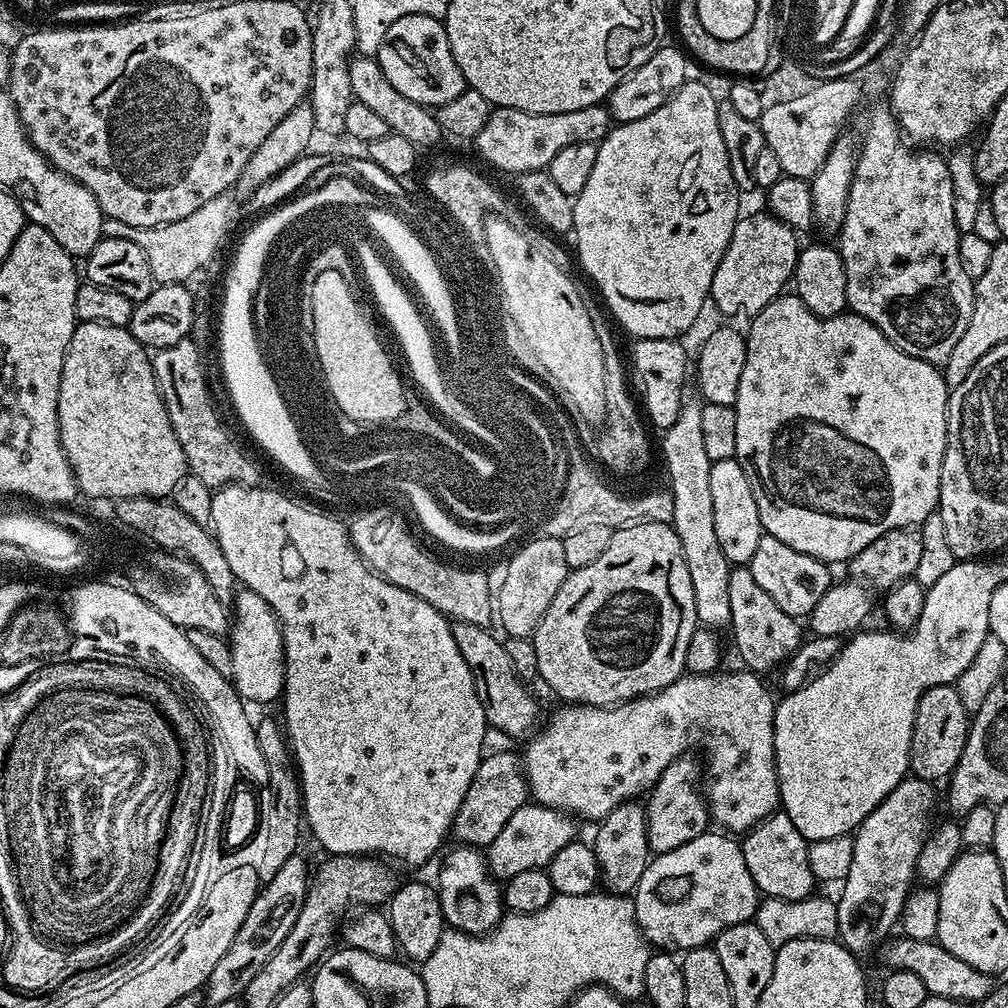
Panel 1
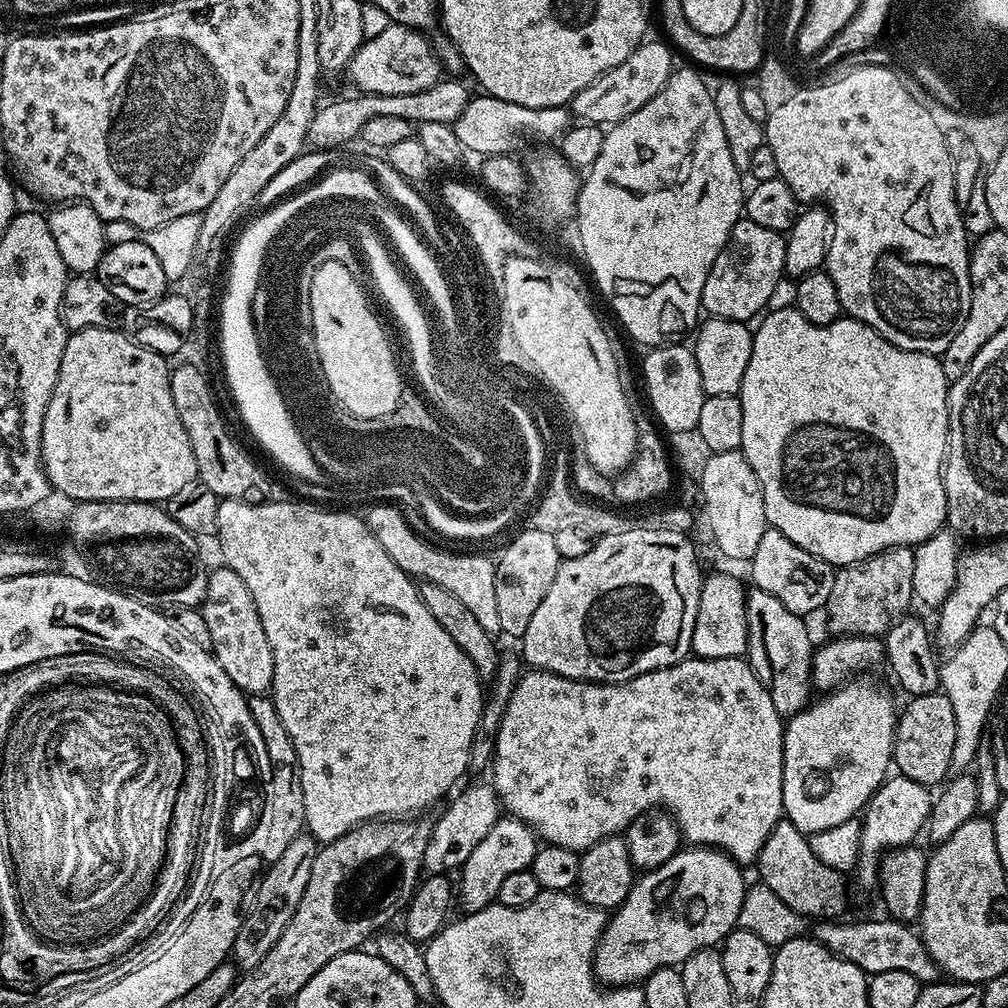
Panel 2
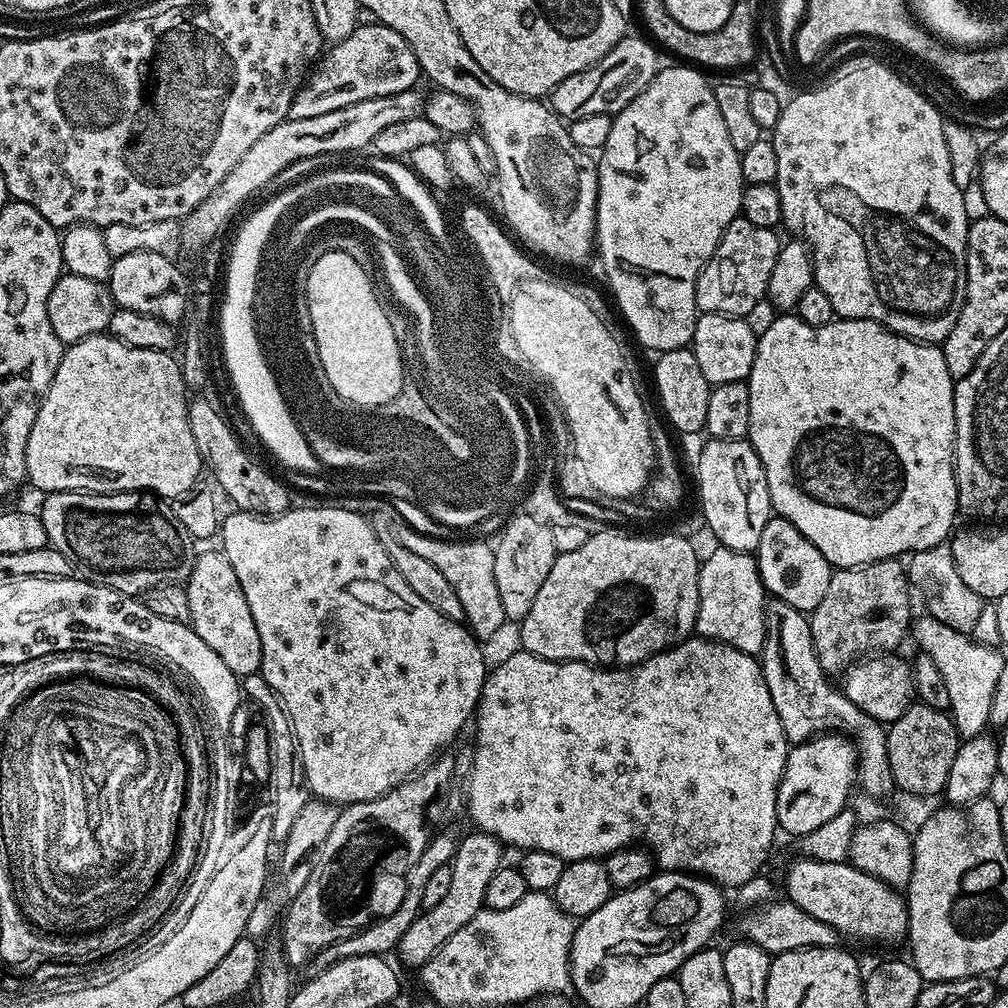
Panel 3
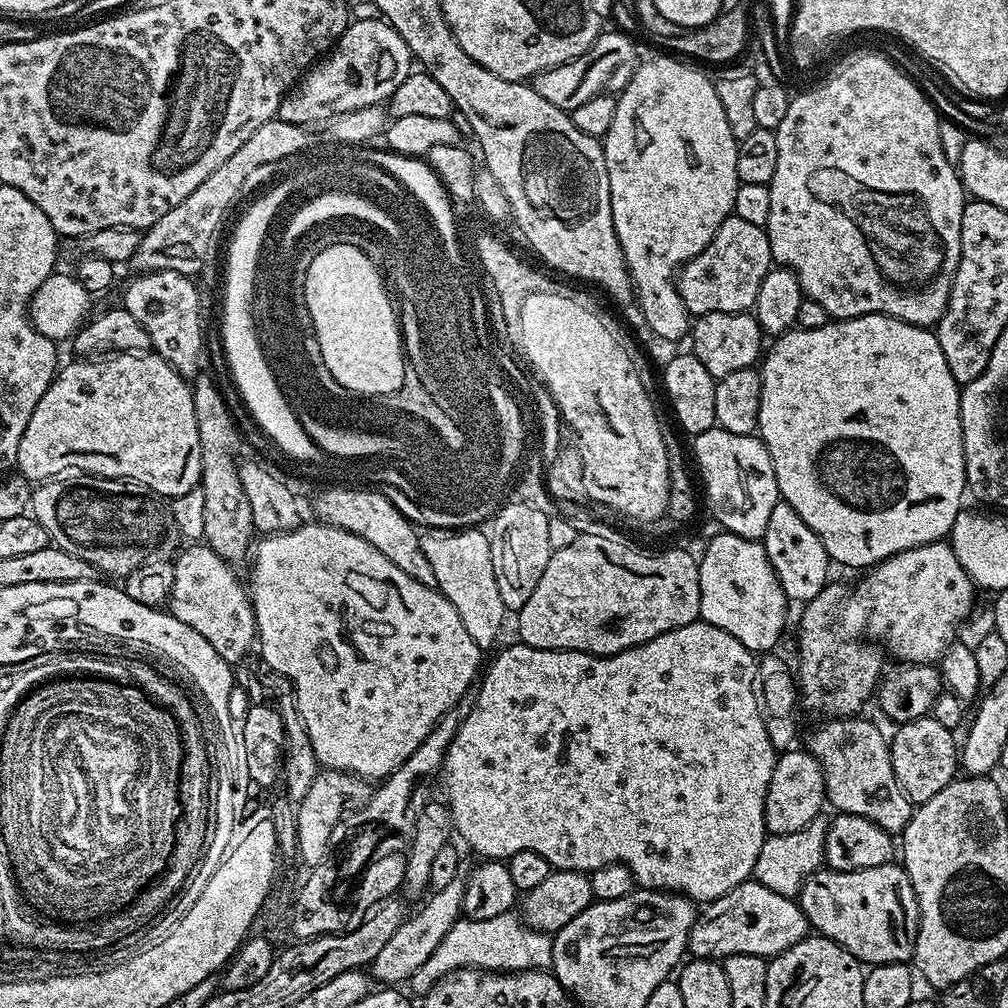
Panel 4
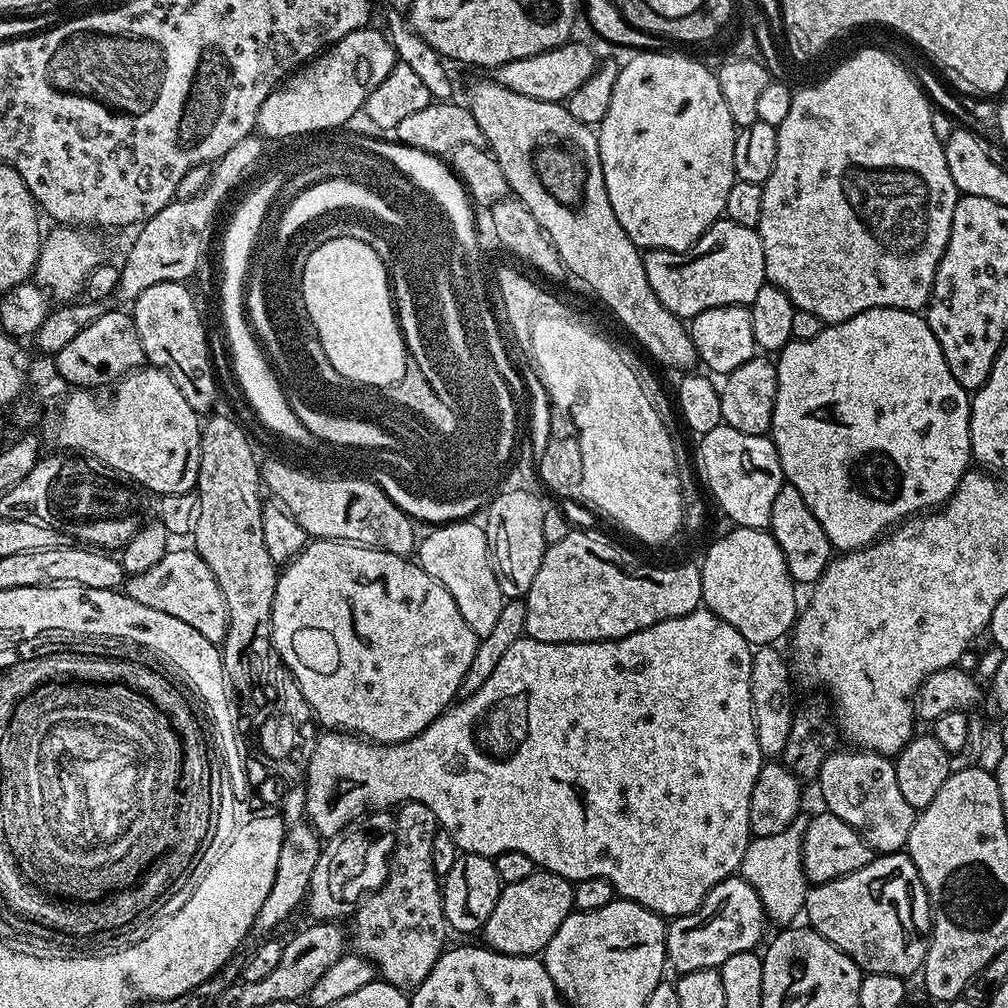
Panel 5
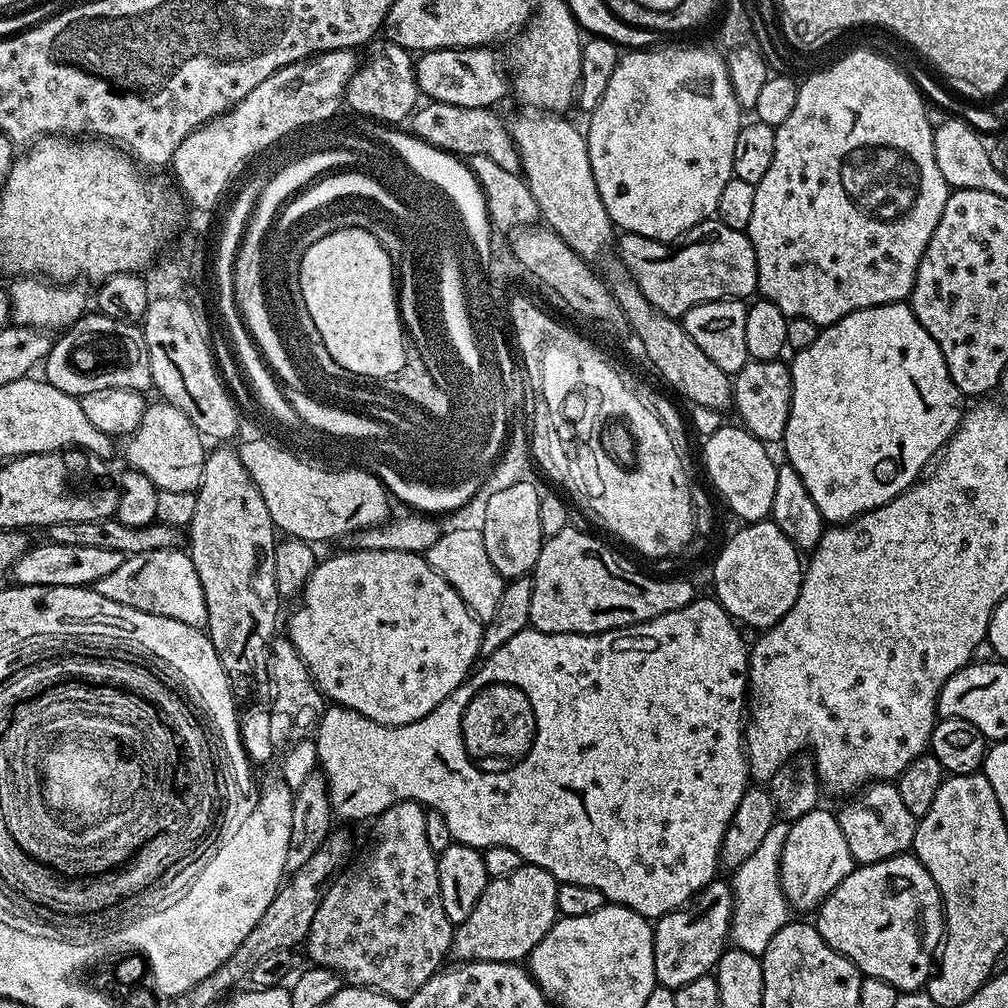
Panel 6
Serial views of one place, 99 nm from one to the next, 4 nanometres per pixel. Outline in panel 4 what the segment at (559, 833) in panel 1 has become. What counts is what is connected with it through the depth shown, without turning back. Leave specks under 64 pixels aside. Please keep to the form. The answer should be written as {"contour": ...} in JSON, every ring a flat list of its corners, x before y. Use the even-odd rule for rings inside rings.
{"contour":[[463,875,456,876,454,882,449,882,443,890,432,892,428,904,422,905,413,916,411,913,404,924,398,926,394,938,382,946,382,951,371,962,370,976,373,981,381,980,379,983,384,986,400,986,403,980,404,983,411,981,414,970,418,970,418,966,422,966,422,962,426,962,426,958,438,950,438,942,446,938,446,930,461,919,464,882]]}

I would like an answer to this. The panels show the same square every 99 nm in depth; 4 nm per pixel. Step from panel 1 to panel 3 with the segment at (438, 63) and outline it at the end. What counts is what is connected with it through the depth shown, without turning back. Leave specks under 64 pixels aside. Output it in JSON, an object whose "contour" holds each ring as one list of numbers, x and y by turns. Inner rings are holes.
{"contour":[[379,22,360,24,345,40,333,43,328,49,315,61,296,91,288,111,291,119,318,118,318,114,330,114,330,110,342,110,342,106,350,106,366,98,398,94,407,88,417,87,416,79,422,76,418,58,414,58,414,50,410,50,406,38]]}

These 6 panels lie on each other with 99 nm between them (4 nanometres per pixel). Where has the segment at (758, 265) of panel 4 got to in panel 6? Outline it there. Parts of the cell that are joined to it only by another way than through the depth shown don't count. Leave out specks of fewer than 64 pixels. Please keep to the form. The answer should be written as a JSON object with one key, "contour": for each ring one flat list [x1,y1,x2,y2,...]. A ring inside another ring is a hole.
{"contour":[[719,218,704,220,675,242,651,240,645,236,624,234,619,237,618,252,619,248,618,260,627,269,632,279,636,281,646,302,650,302,650,306,654,306,662,314,673,318,683,318,686,310,699,304,715,300,748,298,751,292,757,291,758,266,756,265,754,246,750,242,748,233,730,230,730,226,723,224]]}

